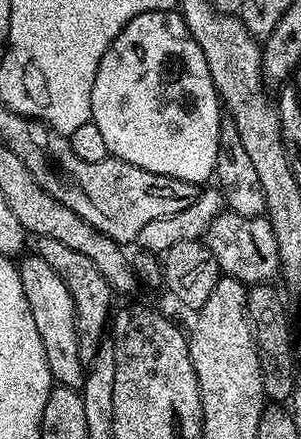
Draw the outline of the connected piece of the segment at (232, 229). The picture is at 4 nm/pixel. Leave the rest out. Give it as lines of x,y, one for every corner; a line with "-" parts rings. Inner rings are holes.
223,212
212,220
204,235
206,247
216,256
216,264
223,275
238,278
244,284
270,284
279,277
280,256
276,236
265,216
245,218
239,214

